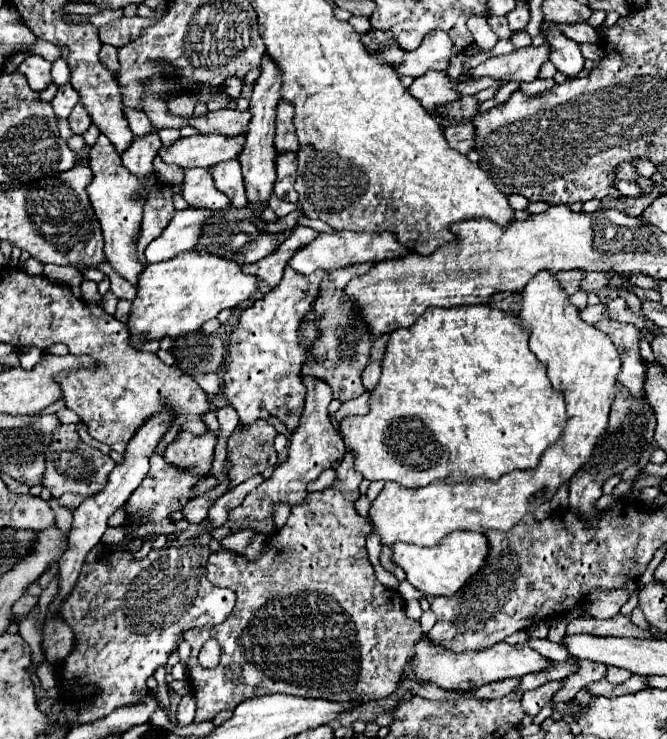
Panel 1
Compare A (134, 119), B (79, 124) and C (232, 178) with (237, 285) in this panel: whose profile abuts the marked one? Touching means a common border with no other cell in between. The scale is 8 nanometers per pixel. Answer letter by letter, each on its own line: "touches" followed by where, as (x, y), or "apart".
A: apart
B: apart
C: apart

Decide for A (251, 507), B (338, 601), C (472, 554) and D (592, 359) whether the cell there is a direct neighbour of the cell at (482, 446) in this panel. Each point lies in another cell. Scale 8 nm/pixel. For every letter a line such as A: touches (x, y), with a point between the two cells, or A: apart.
A: touches (343, 441)
B: touches (353, 463)
C: apart
D: touches (516, 469)

